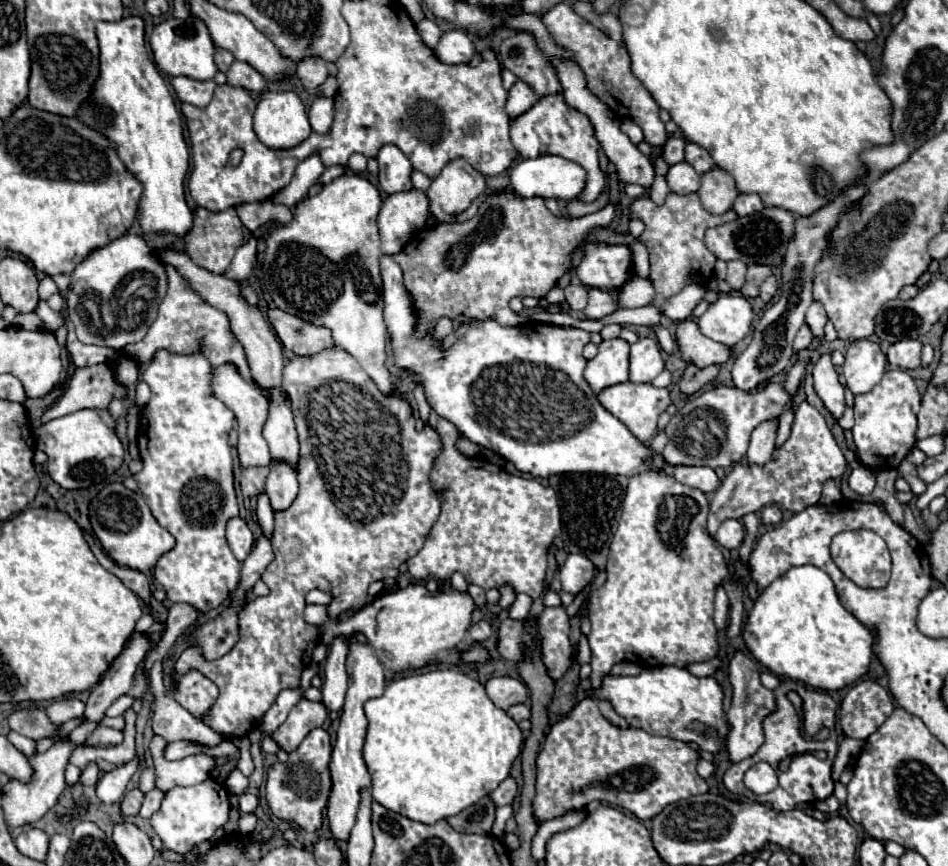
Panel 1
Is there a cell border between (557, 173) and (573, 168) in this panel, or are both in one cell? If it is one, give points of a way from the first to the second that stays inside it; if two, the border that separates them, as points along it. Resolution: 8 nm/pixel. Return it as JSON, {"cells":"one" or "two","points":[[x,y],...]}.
{"cells":"one","points":[[565,174]]}

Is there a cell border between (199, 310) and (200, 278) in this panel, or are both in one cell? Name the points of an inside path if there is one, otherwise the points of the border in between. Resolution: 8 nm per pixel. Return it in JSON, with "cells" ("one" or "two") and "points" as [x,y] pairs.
{"cells":"two","points":[[175,268],[181,274],[181,277],[187,281],[189,287],[196,291],[205,303],[209,303],[211,307],[221,310],[227,315]]}

